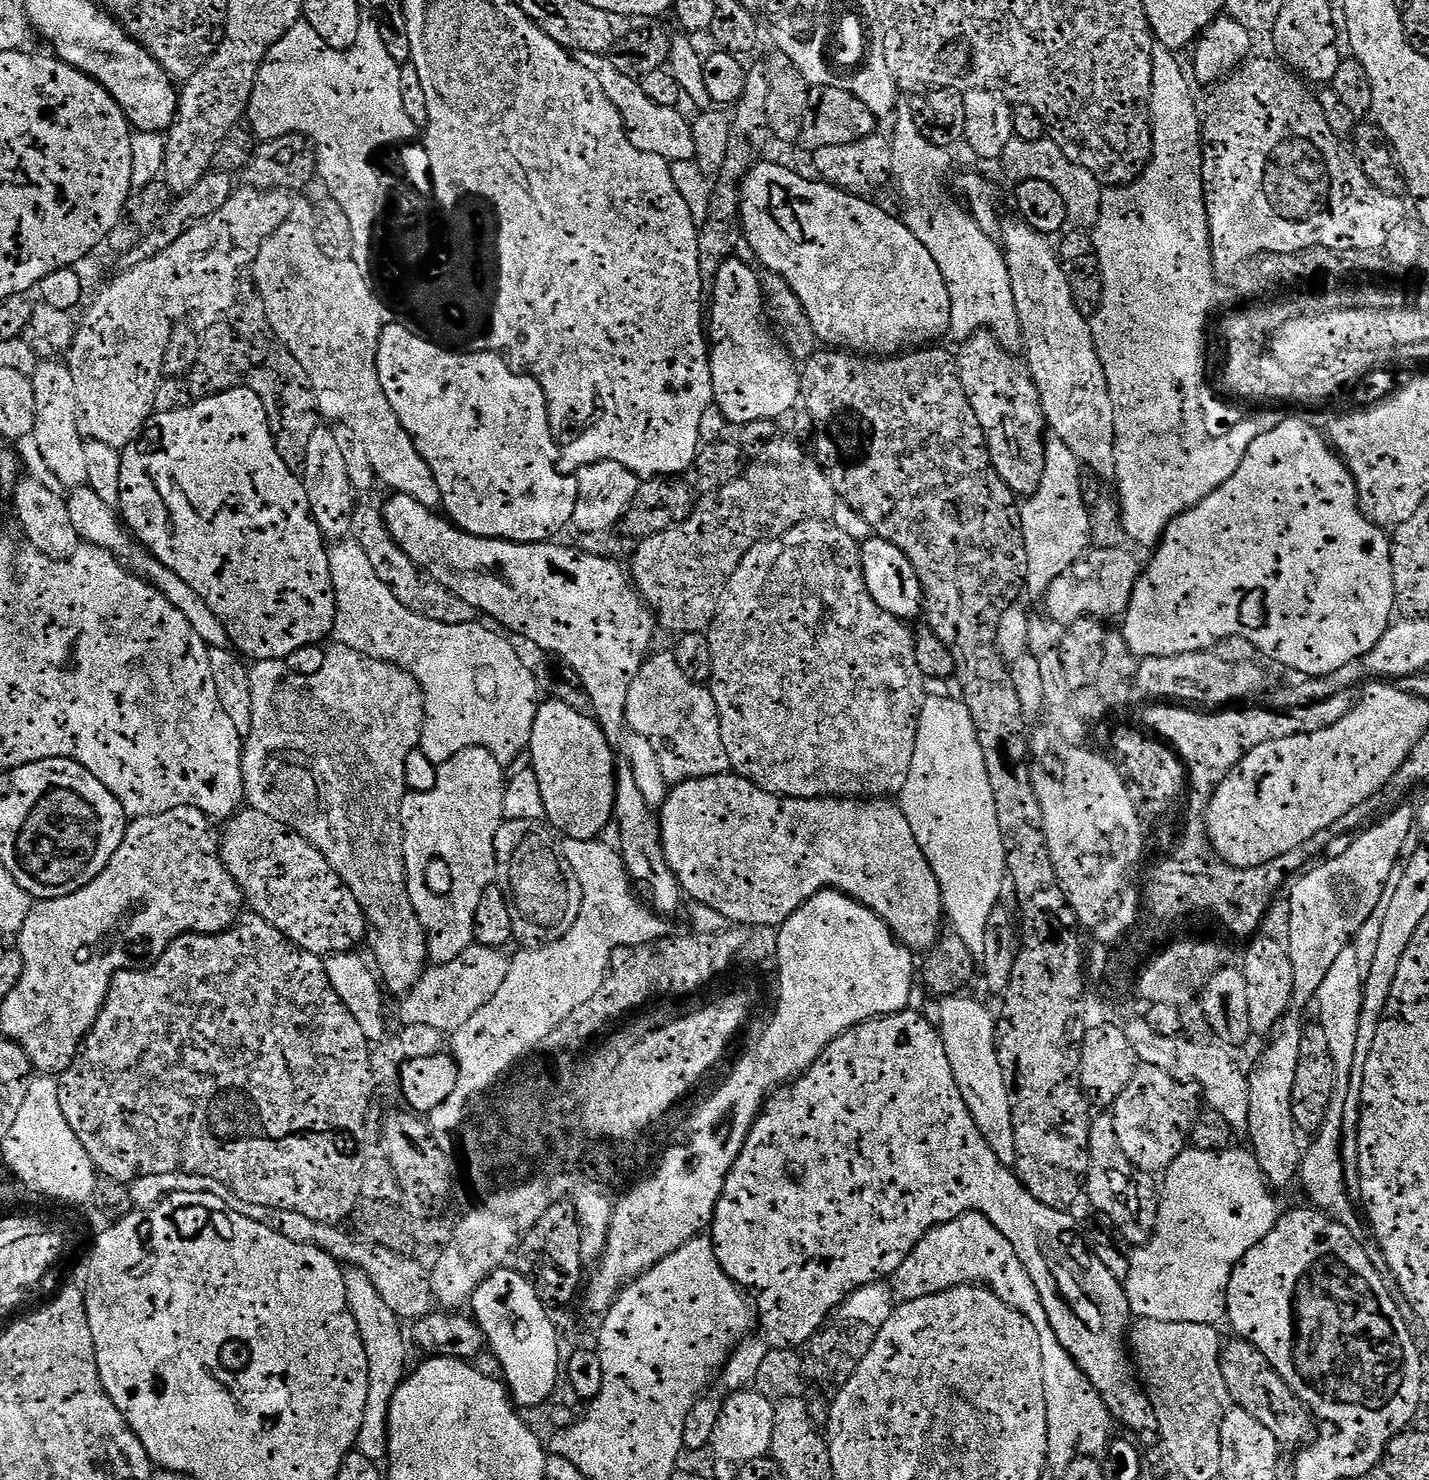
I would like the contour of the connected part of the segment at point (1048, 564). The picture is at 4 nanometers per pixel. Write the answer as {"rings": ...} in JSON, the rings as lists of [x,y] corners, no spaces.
{"rings":[[[1054,442],[1050,448],[1042,448],[1042,458],[1044,468],[1039,469],[1038,475],[1044,480],[1044,488],[1040,488],[1040,496],[1036,496],[1036,500],[1032,500],[1032,504],[1028,504],[1028,508],[1024,508],[1022,513],[1022,525],[1026,534],[1024,540],[1028,546],[1028,556],[1031,557],[1031,588],[1036,595],[1044,590],[1048,580],[1060,572],[1084,546],[1080,533],[1083,528],[1083,504],[1077,485],[1080,477],[1076,475],[1079,469],[1063,443]]]}

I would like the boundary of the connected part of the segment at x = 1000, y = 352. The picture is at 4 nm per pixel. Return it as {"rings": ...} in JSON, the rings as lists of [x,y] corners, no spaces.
{"rings":[[[983,330],[973,332],[960,345],[960,350],[954,360],[954,368],[960,385],[975,412],[975,417],[984,433],[984,441],[1000,440],[1000,438],[1042,438],[1045,430],[1044,422],[1040,418],[1041,398],[1036,388],[1036,383],[1032,381],[1031,375],[1018,370],[1013,360],[1009,357],[1009,351],[1001,347],[995,336],[991,332]]]}

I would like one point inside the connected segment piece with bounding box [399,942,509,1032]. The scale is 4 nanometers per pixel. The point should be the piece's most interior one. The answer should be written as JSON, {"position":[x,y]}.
{"position":[449,994]}

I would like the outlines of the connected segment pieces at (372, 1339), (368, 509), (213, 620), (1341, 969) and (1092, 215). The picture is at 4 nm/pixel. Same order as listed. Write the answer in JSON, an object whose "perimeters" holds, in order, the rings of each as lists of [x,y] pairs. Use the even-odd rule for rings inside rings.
{"perimeters":[[[[349,1267],[344,1273],[346,1282],[346,1298],[348,1308],[354,1314],[354,1322],[360,1331],[362,1346],[366,1346],[368,1359],[368,1397],[366,1398],[366,1414],[362,1418],[362,1426],[358,1430],[355,1451],[366,1458],[377,1462],[383,1461],[388,1452],[388,1411],[392,1408],[392,1399],[404,1380],[404,1363],[408,1360],[408,1348],[404,1345],[406,1332],[402,1327],[400,1317],[382,1302],[382,1294],[374,1290],[374,1282],[370,1282],[363,1270]]],[[[370,504],[355,505],[351,512],[351,530],[349,537],[356,540],[362,546],[366,556],[368,568],[384,586],[386,586],[394,598],[402,603],[402,606],[416,613],[420,617],[430,618],[443,625],[464,625],[475,623],[480,616],[476,608],[468,602],[458,598],[452,591],[444,588],[436,580],[423,573],[402,549],[392,541],[387,528],[384,526],[383,513]]],[[[86,484],[73,487],[68,500],[65,499],[65,517],[69,527],[79,535],[83,543],[90,543],[96,548],[104,549],[119,562],[127,572],[131,572],[137,579],[151,584],[165,600],[186,617],[192,625],[193,635],[200,641],[204,640],[214,650],[224,650],[229,647],[230,641],[226,634],[225,627],[218,622],[218,618],[204,603],[200,602],[197,595],[191,590],[186,582],[178,578],[176,572],[166,567],[159,559],[152,555],[151,551],[138,543],[129,531],[122,525],[117,511],[99,494]],[[199,618],[197,622],[195,619]]],[[[1350,946],[1338,954],[1334,966],[1330,966],[1330,974],[1322,981],[1315,1003],[1320,1004],[1318,1023],[1326,1030],[1326,1038],[1330,1041],[1330,1054],[1334,1058],[1337,1073],[1347,1074],[1354,1066],[1354,1050],[1358,1050],[1358,1030],[1364,1009],[1364,977],[1365,969],[1360,968],[1360,956],[1355,947]]],[[[1013,138],[1008,141],[1002,157],[1004,172],[1012,179],[1012,182],[1021,180],[1041,180],[1050,182],[1058,194],[1062,194],[1062,202],[1066,202],[1068,219],[1073,225],[1091,226],[1095,224],[1100,215],[1100,198],[1102,195],[1101,181],[1090,170],[1086,170],[1080,164],[1070,162],[1066,154],[1050,138],[1044,140],[1019,140]]]]}

